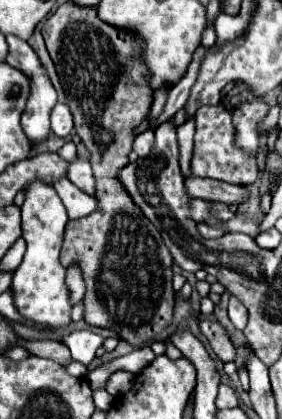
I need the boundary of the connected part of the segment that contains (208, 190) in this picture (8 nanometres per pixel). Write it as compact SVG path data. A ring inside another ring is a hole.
M184 176L184 190L192 198L224 202L224 204L238 204L244 200L246 190L236 184L228 184L222 180L212 178L198 178L198 176Z

